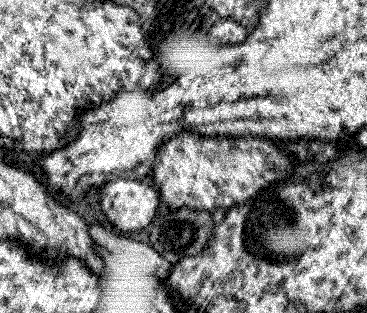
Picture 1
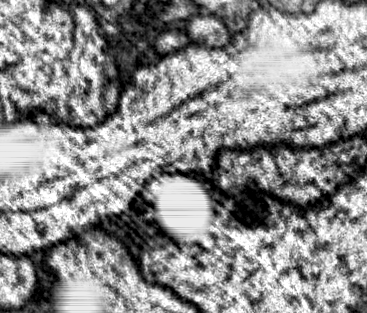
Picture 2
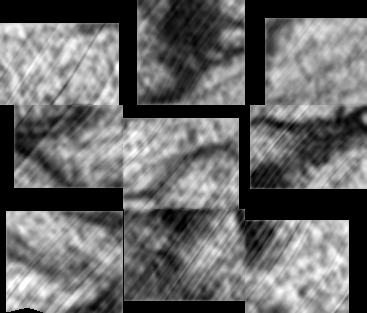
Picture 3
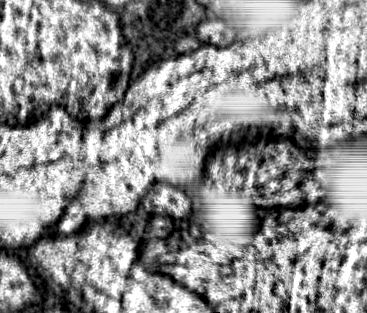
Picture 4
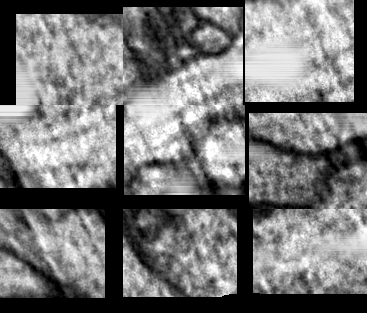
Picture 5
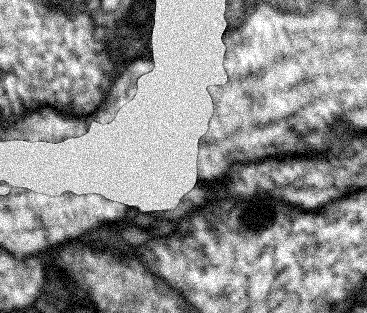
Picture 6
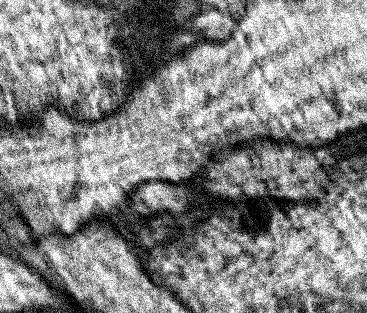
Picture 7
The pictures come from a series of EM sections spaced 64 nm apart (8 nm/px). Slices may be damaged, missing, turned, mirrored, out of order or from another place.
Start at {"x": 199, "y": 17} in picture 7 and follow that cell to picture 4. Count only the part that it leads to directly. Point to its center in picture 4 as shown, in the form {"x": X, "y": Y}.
{"x": 215, "y": 32}

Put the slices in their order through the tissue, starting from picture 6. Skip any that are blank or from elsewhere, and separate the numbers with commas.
6, 2, 4, 7, 5, 3, 1

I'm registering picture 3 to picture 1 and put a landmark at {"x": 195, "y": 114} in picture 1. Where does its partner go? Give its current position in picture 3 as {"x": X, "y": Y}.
{"x": 204, "y": 138}

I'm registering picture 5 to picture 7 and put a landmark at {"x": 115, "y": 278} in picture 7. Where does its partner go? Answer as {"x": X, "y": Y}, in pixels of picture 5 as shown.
{"x": 99, "y": 261}

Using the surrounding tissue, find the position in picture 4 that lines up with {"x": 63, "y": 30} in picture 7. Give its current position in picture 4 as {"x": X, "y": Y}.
{"x": 73, "y": 27}

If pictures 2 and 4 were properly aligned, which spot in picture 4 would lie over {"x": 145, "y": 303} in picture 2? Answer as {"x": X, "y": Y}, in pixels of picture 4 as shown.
{"x": 142, "y": 290}

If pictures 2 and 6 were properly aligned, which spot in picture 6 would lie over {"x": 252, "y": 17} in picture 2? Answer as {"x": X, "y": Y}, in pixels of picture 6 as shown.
{"x": 246, "y": 9}

